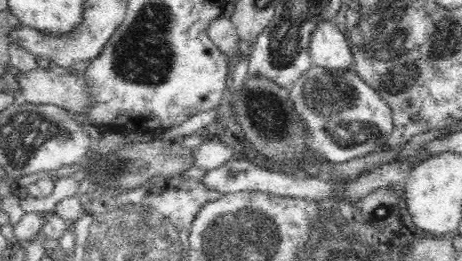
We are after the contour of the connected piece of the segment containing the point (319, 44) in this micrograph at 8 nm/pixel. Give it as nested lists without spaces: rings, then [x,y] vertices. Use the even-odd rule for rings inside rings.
[[[335,19],[319,22],[311,35],[309,54],[312,66],[353,69],[354,57],[348,38]]]

